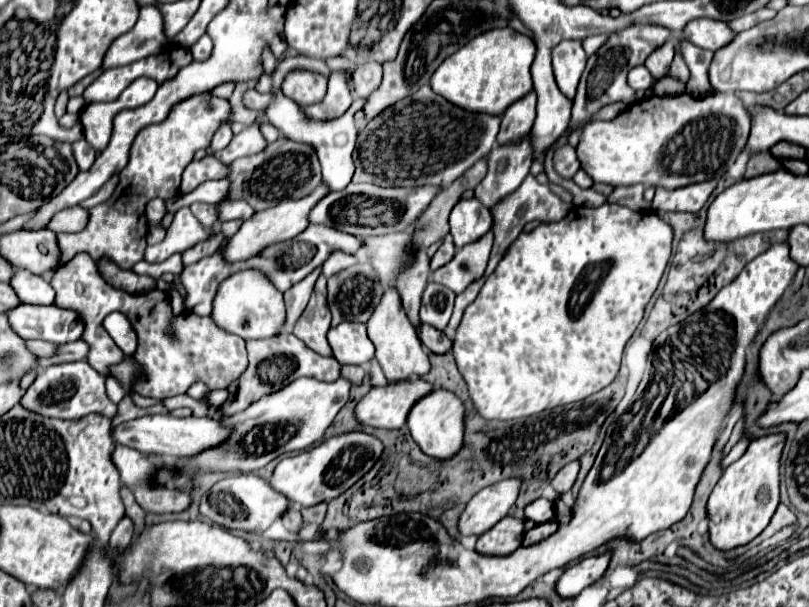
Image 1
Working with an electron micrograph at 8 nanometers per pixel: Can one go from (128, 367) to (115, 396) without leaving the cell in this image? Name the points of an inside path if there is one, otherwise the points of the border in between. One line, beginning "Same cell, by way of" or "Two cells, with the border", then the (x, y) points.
Two cells, with the border (108, 377), (114, 378), (120, 384), (120, 387), (124, 388), (126, 395)

